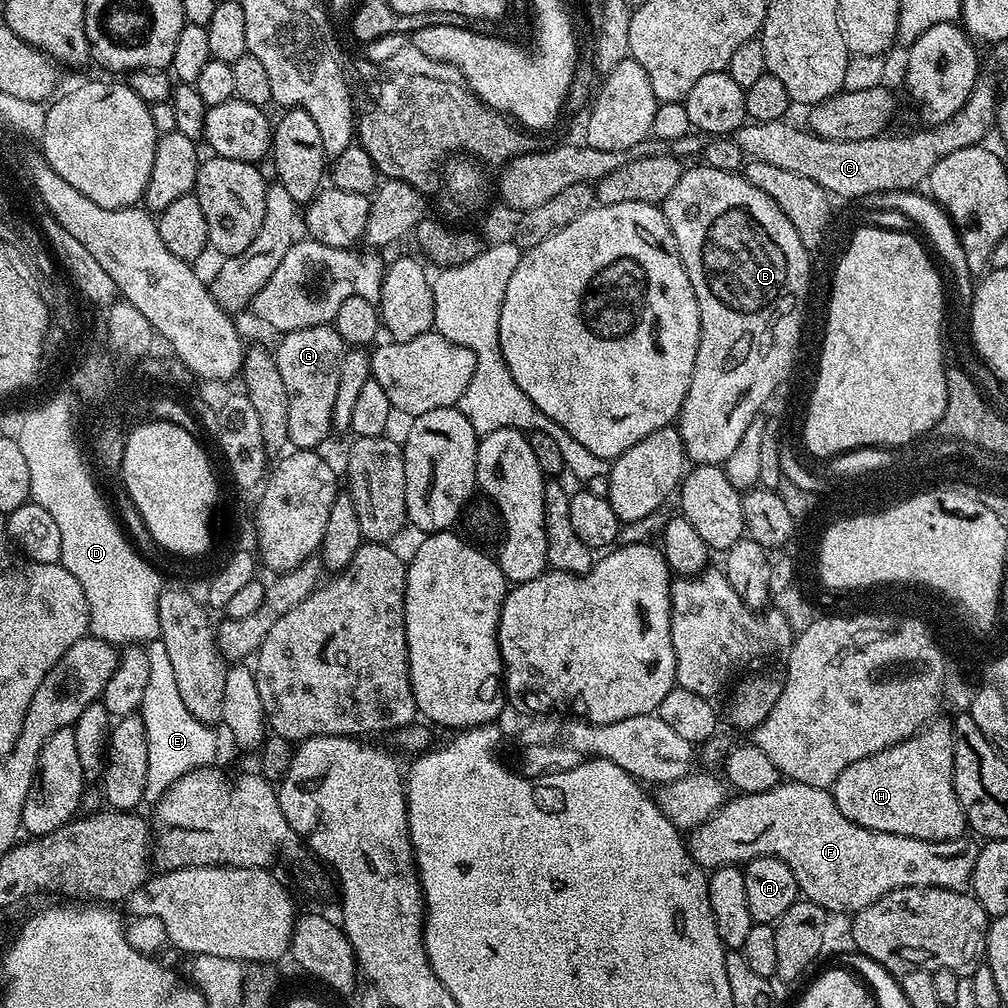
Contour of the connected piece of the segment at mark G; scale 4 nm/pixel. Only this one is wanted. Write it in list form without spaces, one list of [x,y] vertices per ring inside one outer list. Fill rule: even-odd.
[[[323,324],[306,330],[294,330],[279,337],[280,345],[274,348],[278,374],[286,386],[288,399],[288,443],[296,450],[316,450],[333,431],[332,407],[338,394],[340,359],[346,345],[335,327]]]

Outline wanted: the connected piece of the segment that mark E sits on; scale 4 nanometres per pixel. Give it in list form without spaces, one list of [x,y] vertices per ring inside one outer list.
[[[162,639],[151,640],[146,644],[146,651],[150,658],[150,678],[146,682],[146,695],[142,697],[139,715],[145,722],[146,740],[149,742],[149,769],[146,777],[145,797],[155,802],[163,796],[166,789],[174,786],[178,778],[187,772],[194,772],[198,768],[209,767],[216,756],[216,731],[210,724],[198,722],[190,710],[186,710],[186,702],[182,702],[182,694],[178,694],[178,682],[174,678],[174,666],[166,650],[166,642]]]

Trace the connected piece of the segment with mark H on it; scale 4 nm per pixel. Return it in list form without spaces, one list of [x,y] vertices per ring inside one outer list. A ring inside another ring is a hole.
[[[947,719],[939,720],[893,748],[870,754],[842,770],[830,791],[850,822],[919,840],[958,840],[965,835],[964,812],[952,781],[952,725]]]

